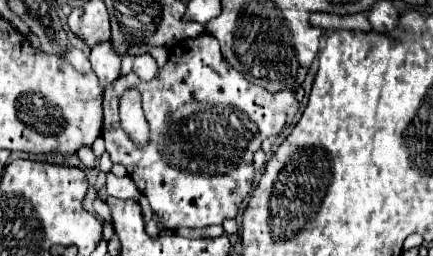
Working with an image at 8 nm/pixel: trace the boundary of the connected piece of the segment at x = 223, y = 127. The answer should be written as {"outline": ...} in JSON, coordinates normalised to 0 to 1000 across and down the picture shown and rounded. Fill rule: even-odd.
{"outline":[[[478,129],[436,160],[413,160],[395,191],[381,262],[372,262],[363,301],[344,324],[321,316],[307,285],[266,309],[266,324],[238,355],[238,434],[238,543],[247,598],[261,637],[275,637],[298,668],[298,691],[344,777],[349,816],[367,840],[376,887],[395,902],[413,887],[478,887],[543,848],[561,777],[584,738],[584,645],[575,637],[580,598],[589,598],[612,543],[644,520],[658,488],[658,441],[635,426],[630,371],[607,340],[589,340],[543,277],[515,230],[501,152]],[[293,348],[316,348],[326,363],[330,434],[349,496],[349,559],[335,582],[316,582],[275,488],[275,387]]]}

